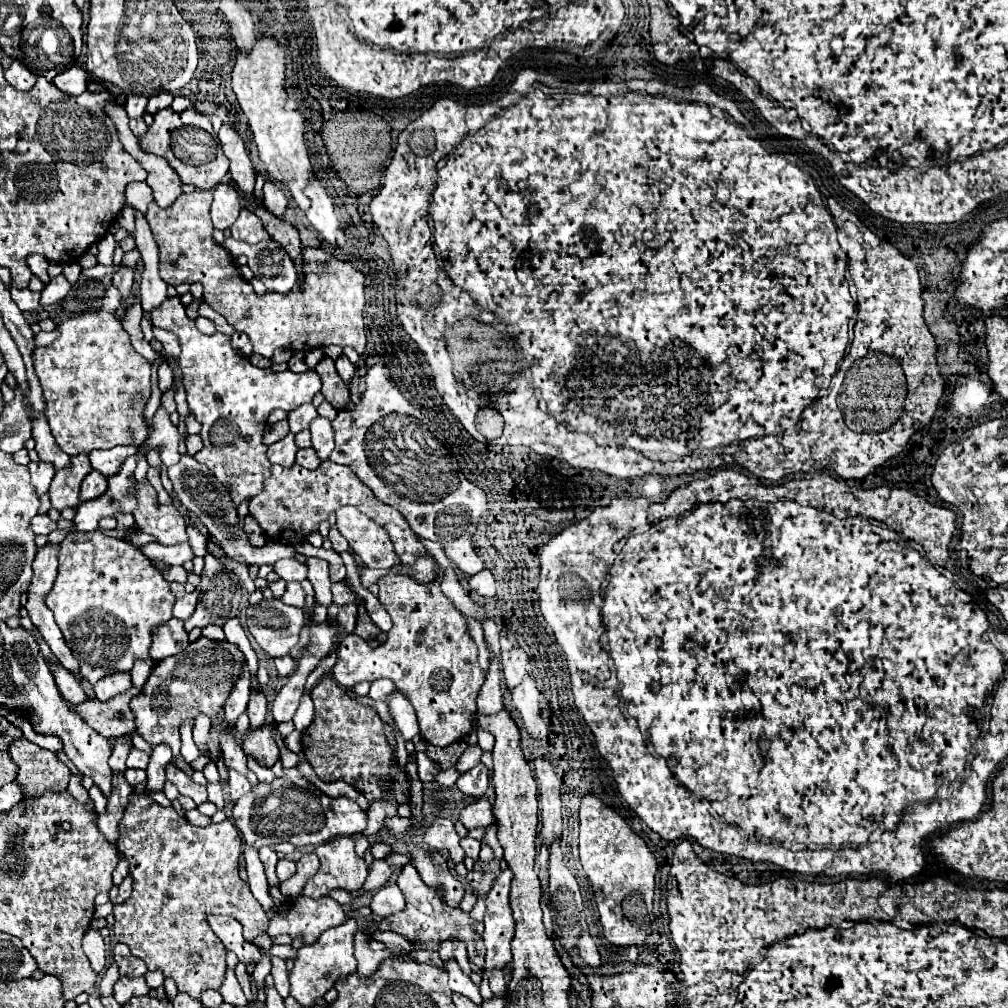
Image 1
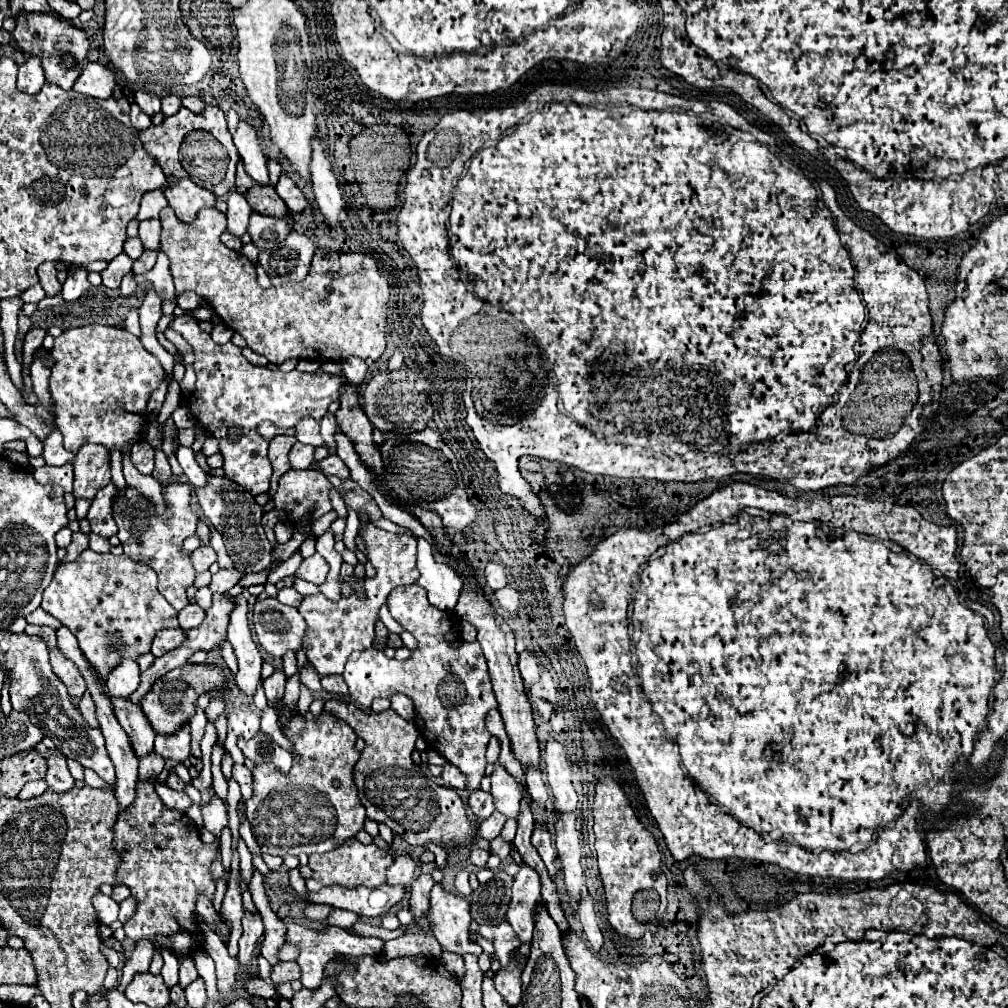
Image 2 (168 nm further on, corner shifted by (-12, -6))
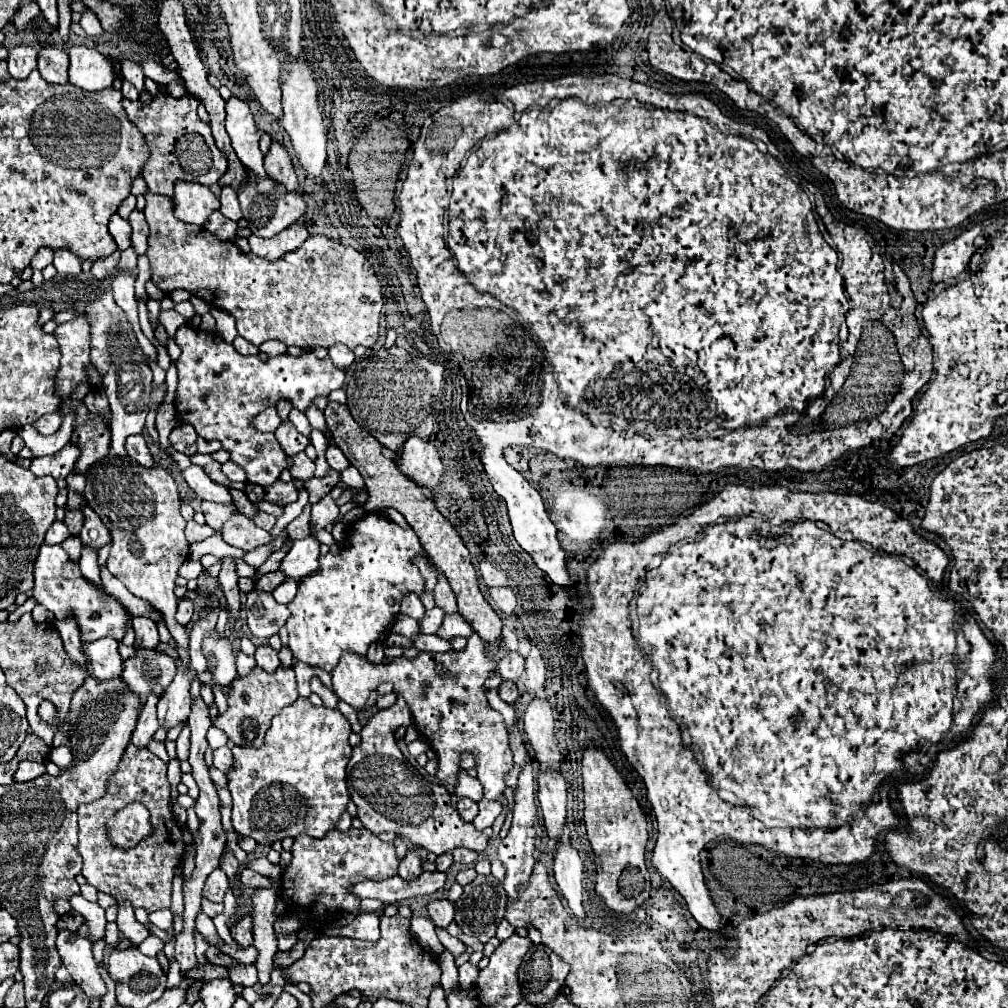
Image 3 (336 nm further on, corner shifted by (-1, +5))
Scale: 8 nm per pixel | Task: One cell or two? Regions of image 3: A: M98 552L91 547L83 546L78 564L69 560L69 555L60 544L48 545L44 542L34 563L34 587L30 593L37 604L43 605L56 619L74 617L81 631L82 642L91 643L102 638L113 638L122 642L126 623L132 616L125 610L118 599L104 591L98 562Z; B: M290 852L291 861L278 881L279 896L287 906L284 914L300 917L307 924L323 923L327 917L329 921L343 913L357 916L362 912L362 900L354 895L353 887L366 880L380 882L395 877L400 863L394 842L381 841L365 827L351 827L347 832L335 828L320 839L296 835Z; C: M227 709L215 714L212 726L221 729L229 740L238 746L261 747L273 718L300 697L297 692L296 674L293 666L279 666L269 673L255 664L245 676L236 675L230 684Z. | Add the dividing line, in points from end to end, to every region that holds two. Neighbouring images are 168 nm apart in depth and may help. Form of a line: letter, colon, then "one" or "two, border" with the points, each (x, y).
A: two, border (78, 564), (80, 573), (95, 586), (103, 590)
B: one
C: one

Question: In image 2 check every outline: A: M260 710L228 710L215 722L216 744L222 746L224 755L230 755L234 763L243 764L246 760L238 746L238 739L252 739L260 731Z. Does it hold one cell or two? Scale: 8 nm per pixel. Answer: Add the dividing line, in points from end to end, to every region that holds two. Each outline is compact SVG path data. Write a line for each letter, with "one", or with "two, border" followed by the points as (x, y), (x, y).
A: two, border (226, 714), (226, 736), (223, 746), (229, 754)

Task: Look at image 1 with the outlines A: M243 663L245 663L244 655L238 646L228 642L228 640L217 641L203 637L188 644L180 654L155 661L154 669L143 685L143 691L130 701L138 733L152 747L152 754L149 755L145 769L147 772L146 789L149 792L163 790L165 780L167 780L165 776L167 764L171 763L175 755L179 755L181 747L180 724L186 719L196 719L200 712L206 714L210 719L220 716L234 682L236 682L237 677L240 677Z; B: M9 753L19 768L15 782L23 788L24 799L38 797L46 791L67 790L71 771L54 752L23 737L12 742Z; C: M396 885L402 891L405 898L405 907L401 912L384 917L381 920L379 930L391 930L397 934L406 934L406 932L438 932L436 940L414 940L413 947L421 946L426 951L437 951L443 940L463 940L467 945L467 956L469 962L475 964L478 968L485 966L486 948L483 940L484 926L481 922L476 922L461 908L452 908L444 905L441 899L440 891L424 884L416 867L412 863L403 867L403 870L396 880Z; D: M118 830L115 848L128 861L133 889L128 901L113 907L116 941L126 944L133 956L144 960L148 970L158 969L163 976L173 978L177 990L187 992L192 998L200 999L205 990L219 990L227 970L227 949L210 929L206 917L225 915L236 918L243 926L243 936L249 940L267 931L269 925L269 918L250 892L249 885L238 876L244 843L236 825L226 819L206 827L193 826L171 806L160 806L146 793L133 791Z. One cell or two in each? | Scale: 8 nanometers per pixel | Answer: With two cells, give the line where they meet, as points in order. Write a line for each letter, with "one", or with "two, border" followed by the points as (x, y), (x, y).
A: two, border (152, 747), (165, 743), (174, 755)
B: one
C: one
D: one

